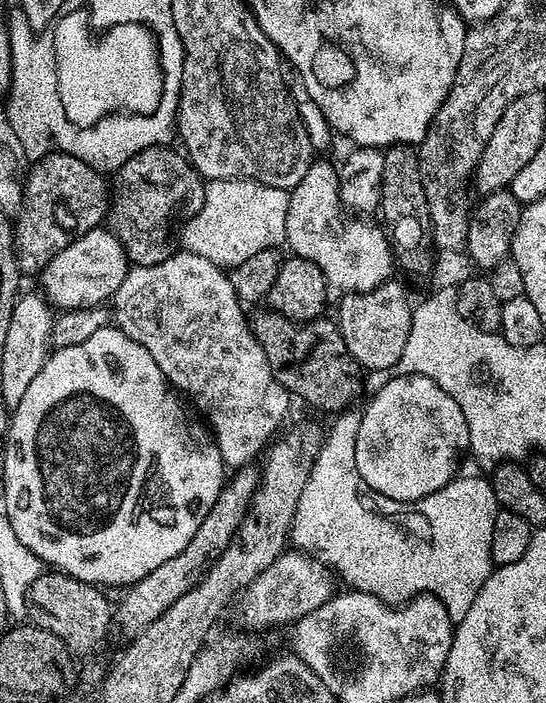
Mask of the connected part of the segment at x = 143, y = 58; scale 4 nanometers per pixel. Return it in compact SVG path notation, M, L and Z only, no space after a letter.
M73 15L58 25L53 40L59 61L59 86L70 122L89 125L108 108L152 108L156 104L156 96L160 96L160 72L156 72L151 41L140 28L118 28L108 40L88 44L84 16Z

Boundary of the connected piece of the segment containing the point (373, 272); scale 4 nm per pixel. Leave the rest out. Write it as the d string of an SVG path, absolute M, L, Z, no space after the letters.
M316 160L307 171L306 178L291 189L284 239L295 255L309 259L321 268L333 289L341 288L344 294L369 292L393 279L394 253L385 229L368 220L371 219L357 218L346 211L340 196L337 167Z

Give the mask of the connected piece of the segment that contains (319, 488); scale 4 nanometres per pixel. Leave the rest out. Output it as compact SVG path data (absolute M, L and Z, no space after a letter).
M356 408L345 410L335 417L336 425L333 426L332 432L330 428L324 445L320 448L316 464L312 467L312 474L304 487L302 498L299 502L299 508L296 511L296 519L294 521L295 543L299 545L303 551L319 557L333 569L338 570L338 568L341 568L341 570L352 579L351 587L355 589L355 591L365 592L371 596L376 596L384 601L385 604L391 604L393 606L399 606L411 600L413 596L427 594L436 595L446 606L452 618L454 620L459 620L469 612L469 608L473 605L478 591L485 584L489 574L494 570L492 562L494 519L497 518L500 507L497 502L497 496L494 494L491 481L487 477L482 478L480 476L461 475L444 486L442 490L435 491L434 494L427 495L426 498L414 501L386 498L381 492L376 492L366 481L364 481L358 468L358 462L356 461L356 439L358 438L358 430L361 429L361 418L363 413L357 410Z

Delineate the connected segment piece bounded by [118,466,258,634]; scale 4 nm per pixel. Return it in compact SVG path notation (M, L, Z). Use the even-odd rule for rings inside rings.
M245 466L233 475L236 476L233 480L231 477L225 483L210 514L206 514L206 518L198 526L194 538L190 538L190 542L186 546L186 550L182 550L182 554L170 558L170 562L162 562L162 566L158 566L158 570L146 574L144 580L131 585L125 591L128 593L125 594L124 601L118 604L119 627L121 624L126 631L132 632L131 634L139 633L144 625L153 624L167 608L174 606L174 602L178 602L178 598L182 598L191 588L200 583L210 561L217 554L228 549L249 513L252 506L252 493L255 492L258 483L258 472L257 469L254 469L255 467Z

